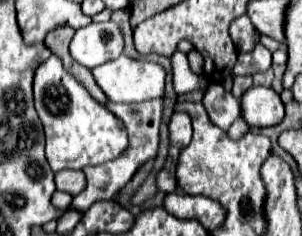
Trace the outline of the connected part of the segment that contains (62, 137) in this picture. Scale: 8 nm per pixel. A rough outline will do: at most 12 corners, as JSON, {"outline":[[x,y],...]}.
{"outline":[[38,67],[34,99],[54,173],[128,149],[124,123],[62,67]]}

